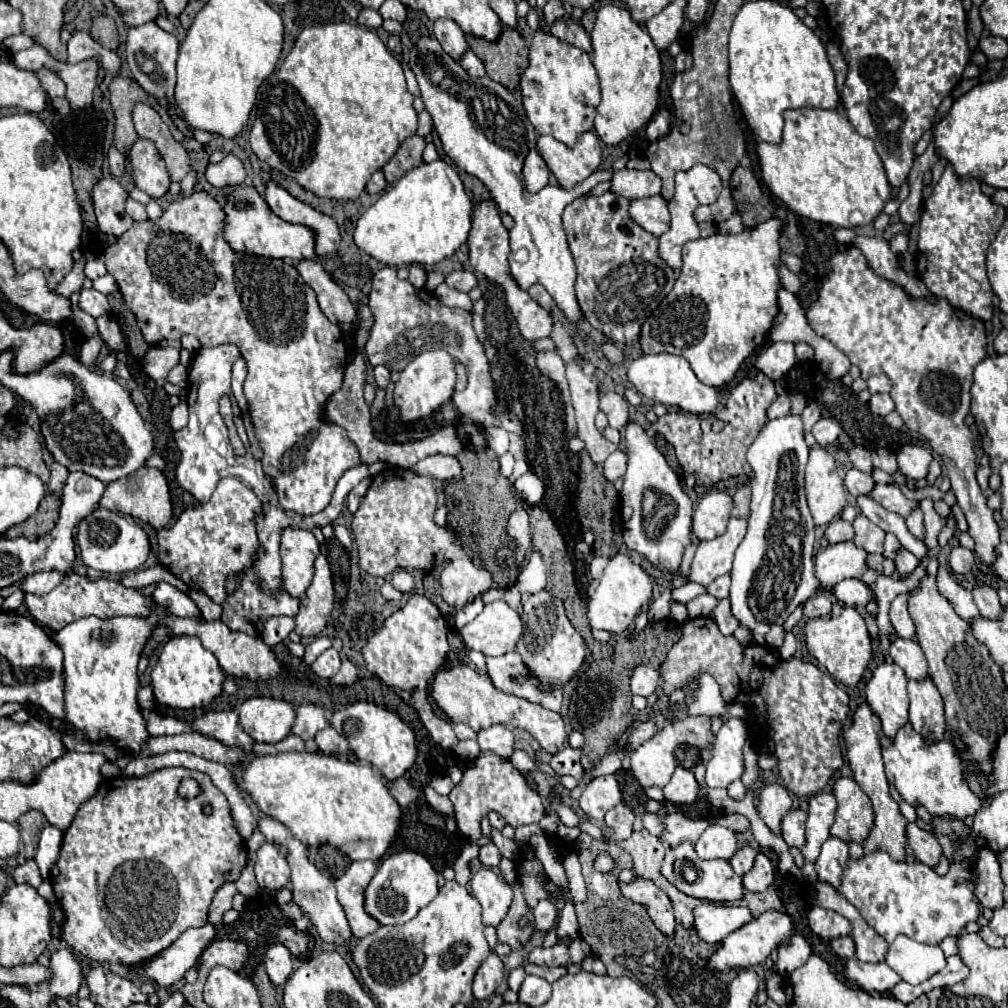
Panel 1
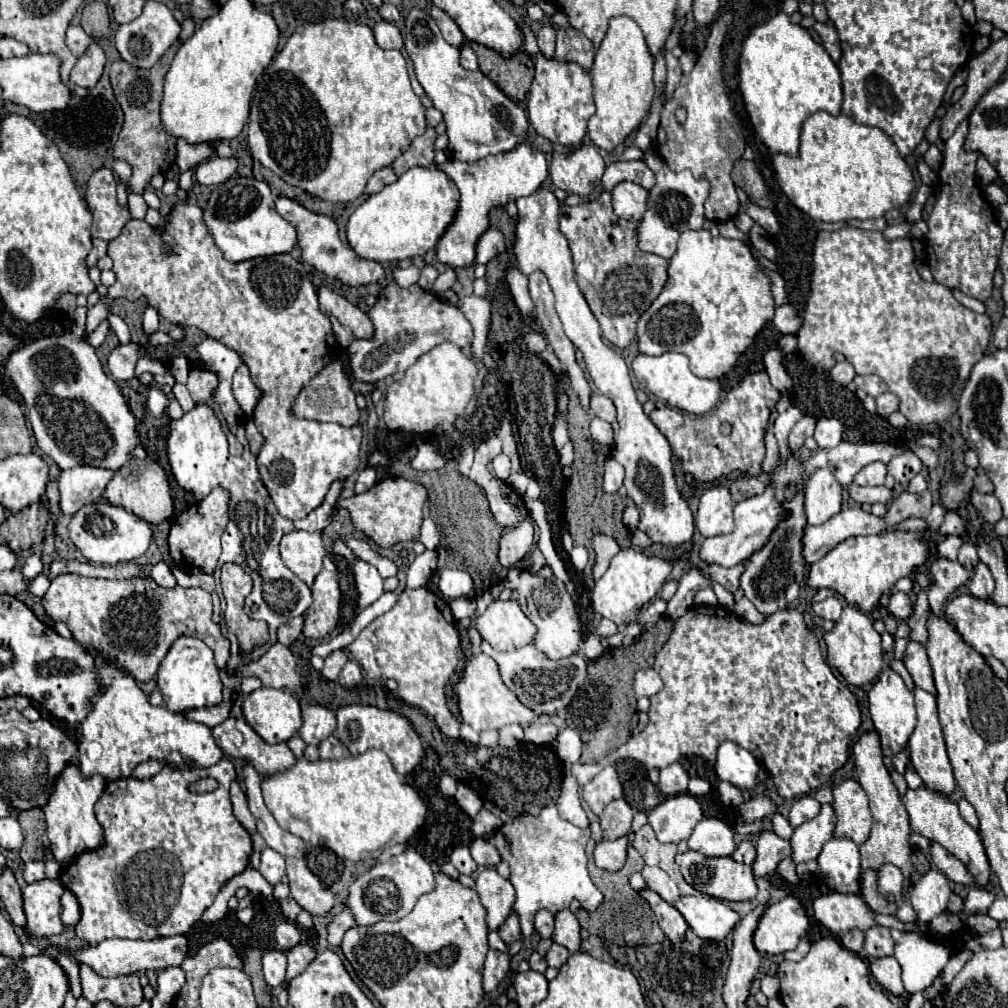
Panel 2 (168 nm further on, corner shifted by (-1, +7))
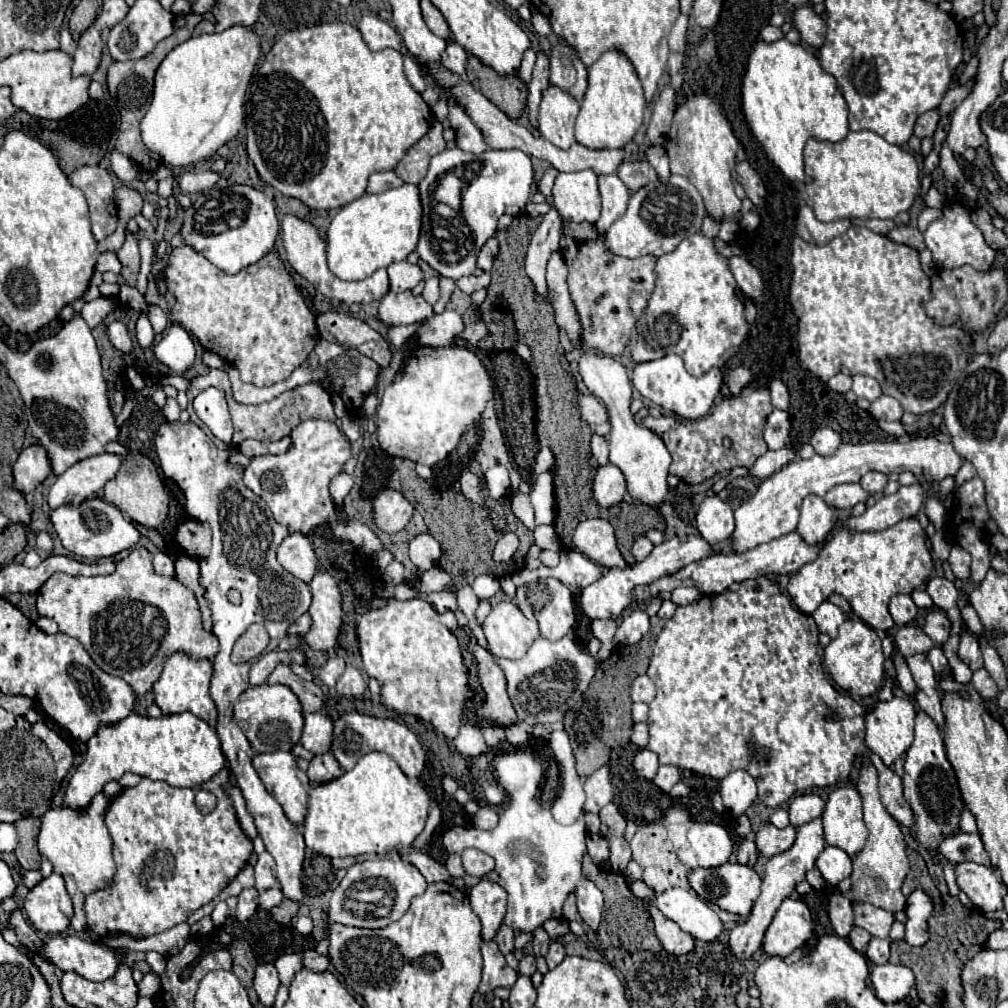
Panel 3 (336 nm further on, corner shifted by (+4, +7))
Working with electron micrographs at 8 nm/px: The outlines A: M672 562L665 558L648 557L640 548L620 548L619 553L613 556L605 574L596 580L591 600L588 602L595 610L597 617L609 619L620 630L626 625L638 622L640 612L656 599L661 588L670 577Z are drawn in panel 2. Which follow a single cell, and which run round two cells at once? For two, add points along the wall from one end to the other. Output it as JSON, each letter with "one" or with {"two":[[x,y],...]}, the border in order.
{"A":"one"}

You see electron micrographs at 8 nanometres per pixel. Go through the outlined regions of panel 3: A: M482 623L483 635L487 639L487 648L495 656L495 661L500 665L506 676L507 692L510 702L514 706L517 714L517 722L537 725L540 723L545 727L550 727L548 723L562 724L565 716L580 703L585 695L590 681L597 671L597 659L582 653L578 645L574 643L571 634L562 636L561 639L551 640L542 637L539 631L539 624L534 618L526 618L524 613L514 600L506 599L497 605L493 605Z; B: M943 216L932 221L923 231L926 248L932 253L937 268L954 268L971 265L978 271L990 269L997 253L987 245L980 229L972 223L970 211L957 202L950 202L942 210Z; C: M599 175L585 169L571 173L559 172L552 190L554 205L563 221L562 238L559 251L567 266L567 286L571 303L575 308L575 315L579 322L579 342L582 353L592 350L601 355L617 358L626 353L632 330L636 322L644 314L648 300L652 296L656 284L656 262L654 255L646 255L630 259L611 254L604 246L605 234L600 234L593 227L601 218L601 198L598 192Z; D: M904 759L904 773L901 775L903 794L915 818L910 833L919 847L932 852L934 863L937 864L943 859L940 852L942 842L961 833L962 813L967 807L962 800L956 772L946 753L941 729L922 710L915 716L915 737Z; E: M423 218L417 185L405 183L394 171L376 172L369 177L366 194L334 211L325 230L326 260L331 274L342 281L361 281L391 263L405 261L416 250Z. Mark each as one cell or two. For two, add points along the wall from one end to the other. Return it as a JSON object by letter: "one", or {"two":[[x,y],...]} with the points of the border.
{"A":{"two":[[540,635],[527,648],[522,658],[495,658]]},"B":"one","C":{"two":[[563,224],[570,221],[576,223],[585,221],[592,226]]},"D":"one","E":{"two":[[405,183],[381,192],[366,192]]}}

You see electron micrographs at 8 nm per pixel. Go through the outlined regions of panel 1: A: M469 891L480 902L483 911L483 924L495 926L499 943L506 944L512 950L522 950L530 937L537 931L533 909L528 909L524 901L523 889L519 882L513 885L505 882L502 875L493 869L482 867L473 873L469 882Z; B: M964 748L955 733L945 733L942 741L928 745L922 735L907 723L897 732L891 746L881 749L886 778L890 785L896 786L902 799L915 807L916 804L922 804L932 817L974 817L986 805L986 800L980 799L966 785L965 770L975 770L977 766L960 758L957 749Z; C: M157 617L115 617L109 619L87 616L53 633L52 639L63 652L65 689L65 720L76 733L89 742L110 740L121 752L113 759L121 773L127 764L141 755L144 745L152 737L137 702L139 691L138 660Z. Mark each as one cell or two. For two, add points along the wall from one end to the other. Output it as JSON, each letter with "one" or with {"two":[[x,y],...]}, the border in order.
{"A":{"two":[[512,885],[510,905],[497,926]]},"B":"one","C":"one"}

